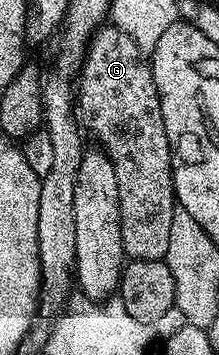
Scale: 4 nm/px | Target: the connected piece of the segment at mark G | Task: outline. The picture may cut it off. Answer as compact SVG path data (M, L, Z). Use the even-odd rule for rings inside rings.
M100 27L87 45L87 55L77 72L77 112L82 123L100 140L117 174L121 206L121 242L124 257L131 260L162 260L169 250L169 225L177 211L175 187L171 181L171 147L161 118L161 104L145 54L119 28Z

